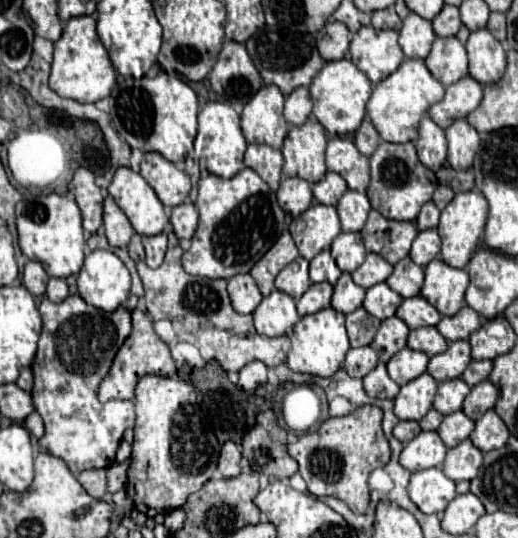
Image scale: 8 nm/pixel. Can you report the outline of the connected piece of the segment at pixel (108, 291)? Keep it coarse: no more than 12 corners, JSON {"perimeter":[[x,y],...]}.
{"perimeter":[[96,249],[78,273],[88,305],[112,313],[130,295],[118,255]]}

